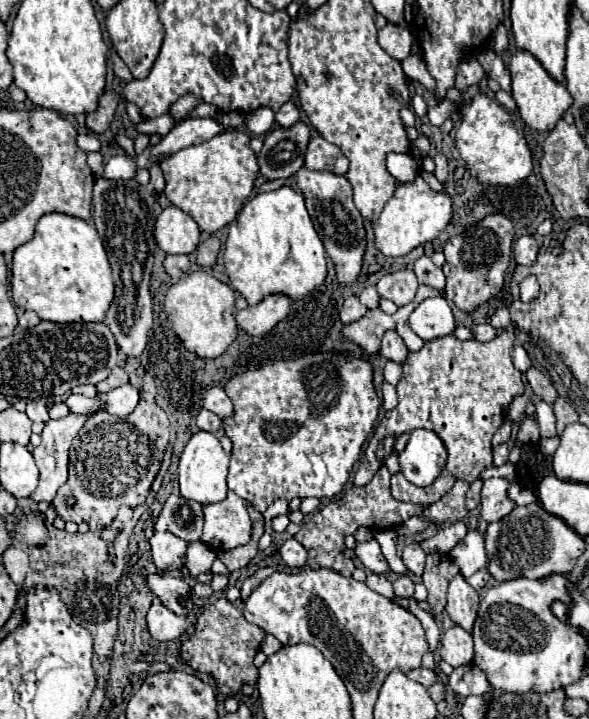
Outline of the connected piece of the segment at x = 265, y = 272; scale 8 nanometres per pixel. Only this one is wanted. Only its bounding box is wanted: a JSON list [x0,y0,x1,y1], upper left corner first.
[224,186,326,304]

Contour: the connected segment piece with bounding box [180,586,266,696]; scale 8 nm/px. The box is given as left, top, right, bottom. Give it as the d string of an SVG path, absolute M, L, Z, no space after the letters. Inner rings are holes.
M242 588L242 598L238 602L228 602L226 598L218 598L212 606L208 606L196 622L196 632L190 640L186 640L180 650L182 658L196 670L196 672L208 672L216 680L216 688L224 696L234 696L240 692L242 684L256 684L258 668L254 666L254 656L260 650L260 644L266 636L266 632L250 622L246 622L242 608L246 594L250 590Z

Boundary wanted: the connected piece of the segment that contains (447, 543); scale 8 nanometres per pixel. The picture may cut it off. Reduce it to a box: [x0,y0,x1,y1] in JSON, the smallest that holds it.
[420,522,468,554]

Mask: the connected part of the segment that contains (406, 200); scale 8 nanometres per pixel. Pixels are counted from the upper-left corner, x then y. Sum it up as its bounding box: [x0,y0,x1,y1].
[374,176,452,256]

